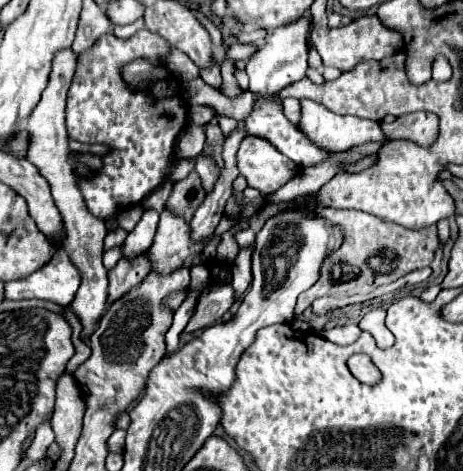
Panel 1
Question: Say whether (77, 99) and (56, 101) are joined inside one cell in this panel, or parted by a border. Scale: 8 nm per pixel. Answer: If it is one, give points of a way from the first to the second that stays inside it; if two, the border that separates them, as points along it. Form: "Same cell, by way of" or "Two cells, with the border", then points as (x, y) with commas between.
Two cells, with the border (69, 137), (65, 123), (65, 109), (67, 93), (78, 66), (78, 57)

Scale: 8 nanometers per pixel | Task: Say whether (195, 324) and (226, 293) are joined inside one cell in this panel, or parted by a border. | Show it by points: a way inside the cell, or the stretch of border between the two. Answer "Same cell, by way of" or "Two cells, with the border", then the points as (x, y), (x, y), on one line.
Same cell, by way of (206, 302)

